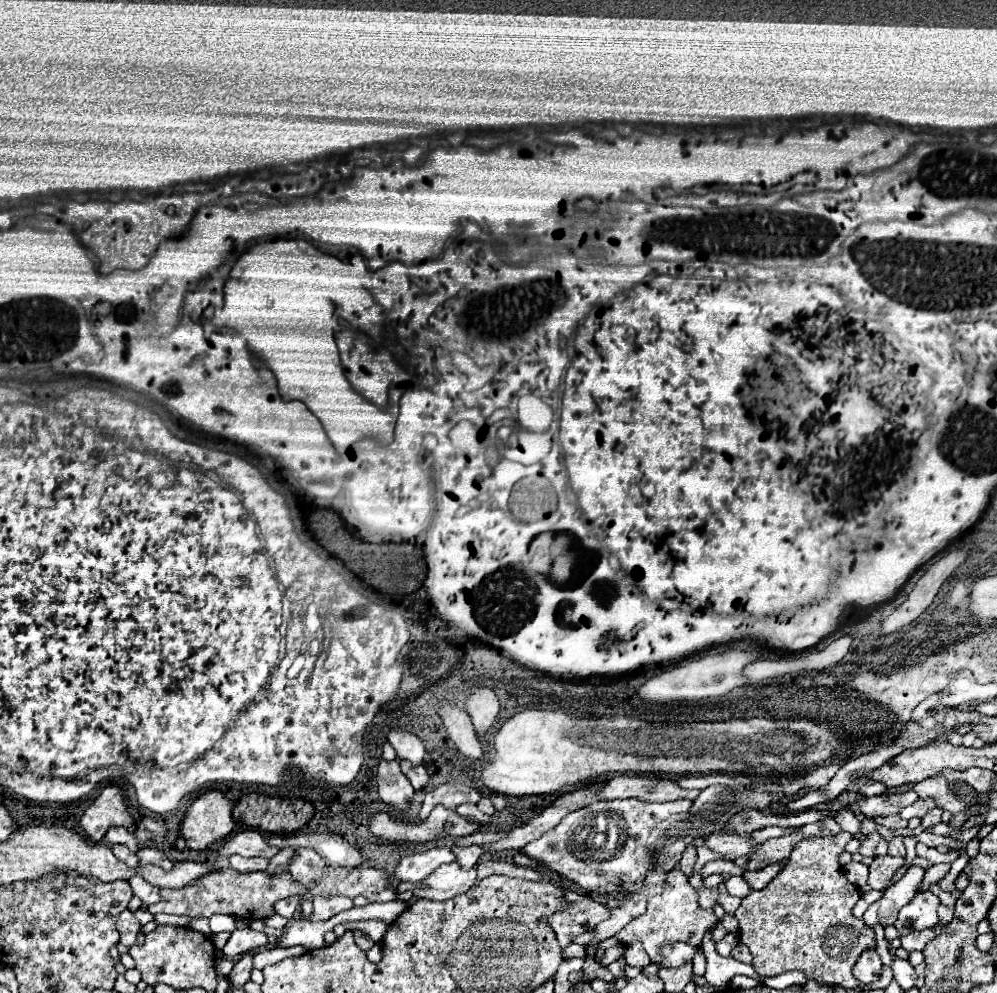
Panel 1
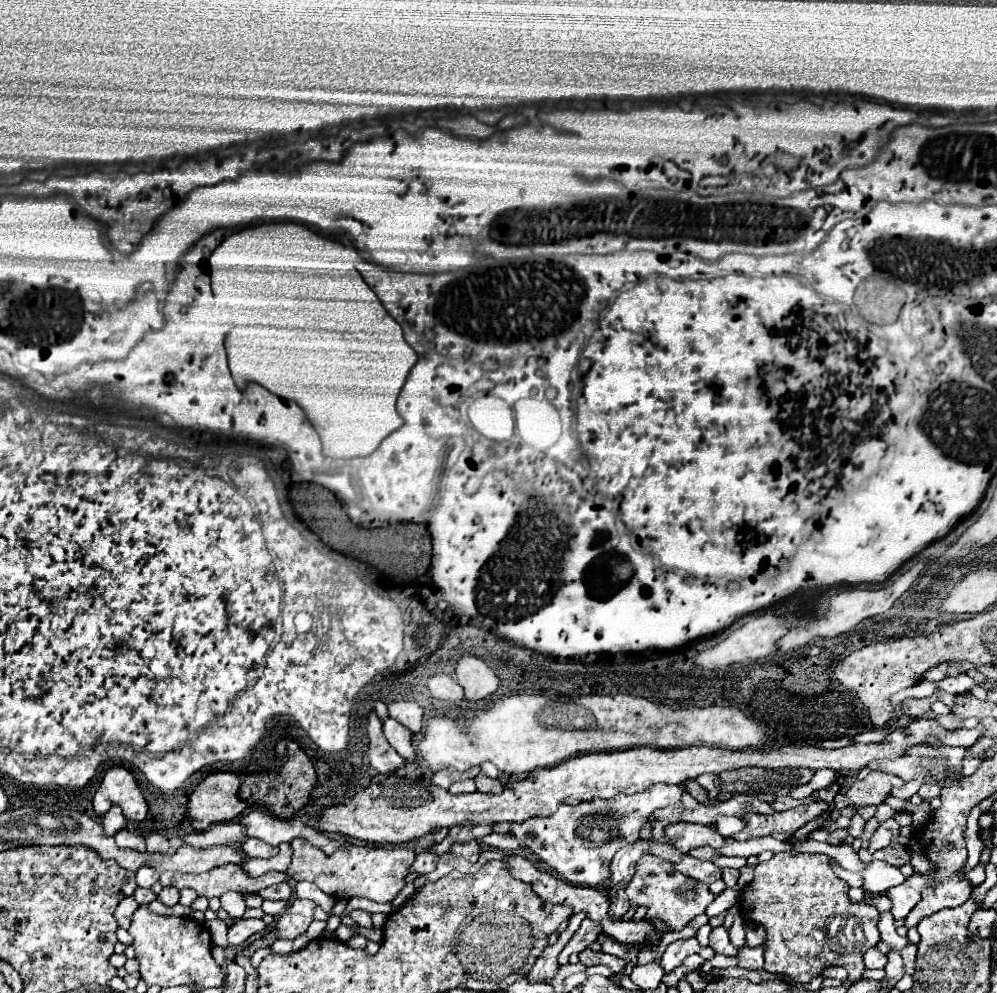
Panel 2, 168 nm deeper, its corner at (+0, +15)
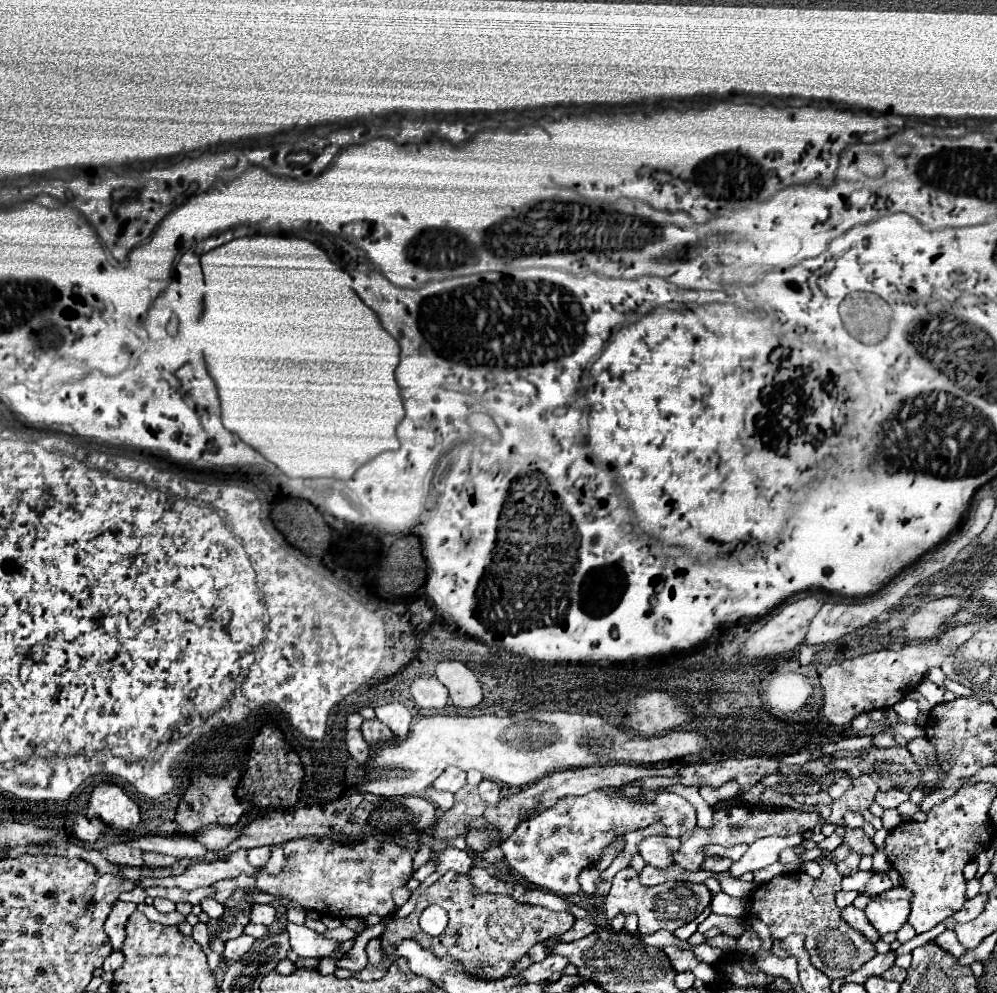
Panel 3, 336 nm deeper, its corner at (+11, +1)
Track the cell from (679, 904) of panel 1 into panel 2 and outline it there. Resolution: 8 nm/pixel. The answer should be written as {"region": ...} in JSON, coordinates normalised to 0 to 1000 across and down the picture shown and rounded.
{"region":[[[646,859],[640,865],[638,879],[636,879],[636,883],[632,885],[632,889],[628,893],[628,901],[630,901],[630,907],[634,911],[648,911],[652,923],[664,925],[676,938],[686,936],[698,921],[706,919],[708,913],[716,907],[716,901],[712,899],[710,891],[706,891],[698,885],[686,883],[684,879],[678,879],[670,867],[660,865],[652,859]]]}

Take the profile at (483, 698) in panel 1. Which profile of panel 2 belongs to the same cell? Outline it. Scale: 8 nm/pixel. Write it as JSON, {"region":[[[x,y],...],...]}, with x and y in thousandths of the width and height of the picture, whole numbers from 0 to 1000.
{"region":[[[463,662],[457,668],[457,684],[465,694],[467,704],[481,706],[493,700],[499,692],[497,678],[479,662]]]}

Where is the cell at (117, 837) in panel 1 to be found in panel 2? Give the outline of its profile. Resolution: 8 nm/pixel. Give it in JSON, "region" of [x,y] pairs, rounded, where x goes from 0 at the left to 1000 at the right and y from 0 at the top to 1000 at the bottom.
{"region":[[[112,811],[112,815],[102,821],[102,833],[104,833],[106,841],[118,839],[120,835],[124,835],[124,831],[126,831],[126,825],[122,821],[122,815],[116,811]]]}

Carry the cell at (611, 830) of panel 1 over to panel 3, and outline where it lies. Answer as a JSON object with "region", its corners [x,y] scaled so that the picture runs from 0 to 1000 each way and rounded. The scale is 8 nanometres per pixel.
{"region":[[[593,797],[585,803],[563,805],[553,815],[527,825],[515,841],[503,849],[503,855],[511,873],[523,879],[531,889],[571,903],[583,897],[579,883],[585,875],[597,871],[605,857],[631,837],[657,829],[659,821],[663,821],[663,817],[659,817],[657,809],[639,809],[635,805],[623,805],[623,801],[611,803],[605,797]]]}

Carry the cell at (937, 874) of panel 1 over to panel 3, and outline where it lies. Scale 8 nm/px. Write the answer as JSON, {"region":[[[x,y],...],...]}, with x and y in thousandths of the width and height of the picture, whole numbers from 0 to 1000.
{"region":[[[876,881],[874,883],[874,887],[870,889],[870,897],[872,899],[882,899],[882,897],[890,897],[890,895],[894,895],[896,893],[896,889],[894,889],[894,885],[890,883],[890,881]]]}

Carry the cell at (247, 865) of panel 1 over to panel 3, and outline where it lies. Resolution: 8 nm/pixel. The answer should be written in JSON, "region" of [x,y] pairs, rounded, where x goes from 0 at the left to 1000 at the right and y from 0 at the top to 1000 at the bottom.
{"region":[[[270,853],[250,855],[250,857],[248,857],[248,865],[250,865],[250,869],[252,869],[254,873],[264,873],[264,871],[268,869],[268,865],[270,865],[270,859],[272,859]]]}

